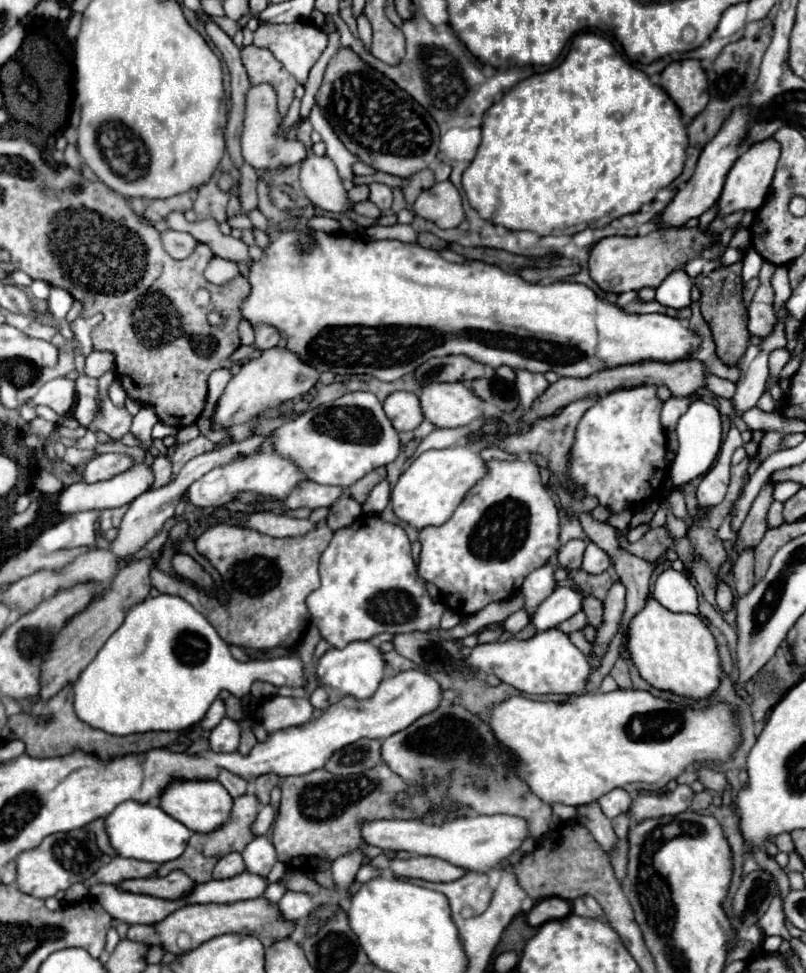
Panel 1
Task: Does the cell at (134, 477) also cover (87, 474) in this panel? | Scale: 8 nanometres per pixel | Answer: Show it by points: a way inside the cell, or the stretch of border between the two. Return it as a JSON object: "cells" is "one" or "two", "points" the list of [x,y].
{"cells":"two","points":[[82,481],[89,484],[109,481],[112,477],[128,471],[133,465]]}

